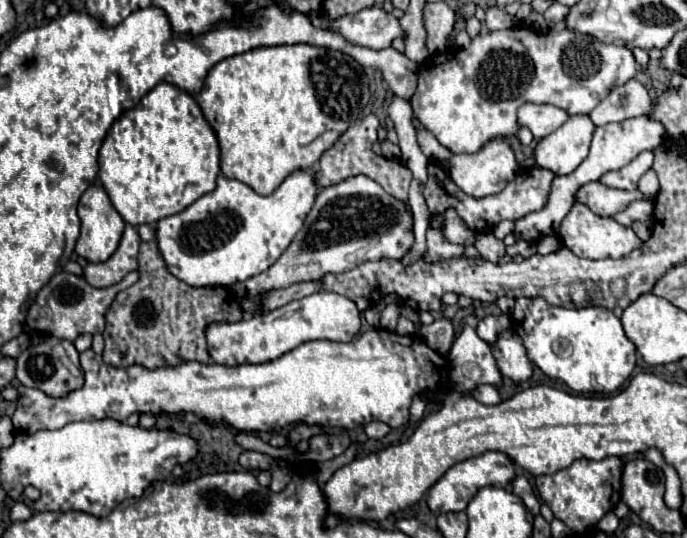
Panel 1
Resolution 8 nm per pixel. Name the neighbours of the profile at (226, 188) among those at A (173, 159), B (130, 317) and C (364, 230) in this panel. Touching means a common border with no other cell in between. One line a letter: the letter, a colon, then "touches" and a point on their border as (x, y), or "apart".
A: touches (190, 204)
B: touches (181, 279)
C: touches (284, 250)

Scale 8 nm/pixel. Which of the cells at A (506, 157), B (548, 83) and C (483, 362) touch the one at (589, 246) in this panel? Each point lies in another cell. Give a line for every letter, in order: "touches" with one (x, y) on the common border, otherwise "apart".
A: apart
B: apart
C: apart

